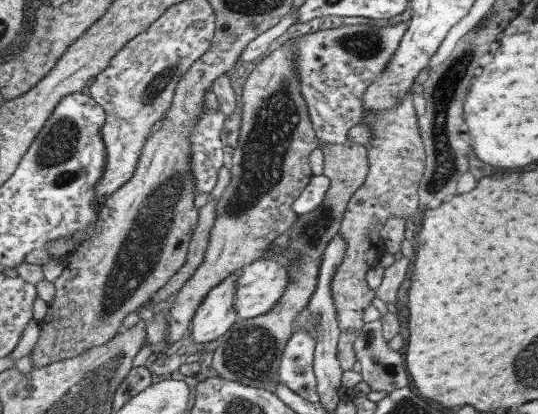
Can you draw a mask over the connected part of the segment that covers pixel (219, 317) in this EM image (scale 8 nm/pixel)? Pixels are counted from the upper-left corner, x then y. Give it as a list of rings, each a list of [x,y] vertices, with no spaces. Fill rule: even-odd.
[[[240,271],[231,273],[198,306],[189,328],[194,343],[214,341],[239,321],[235,307],[235,283],[239,275]]]

